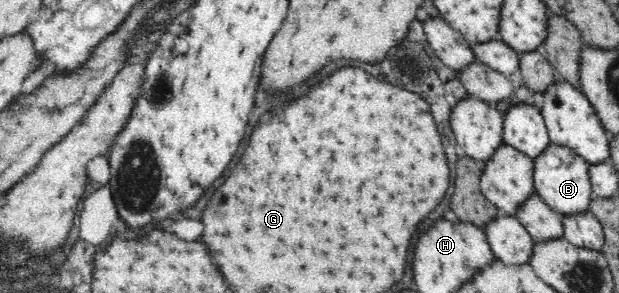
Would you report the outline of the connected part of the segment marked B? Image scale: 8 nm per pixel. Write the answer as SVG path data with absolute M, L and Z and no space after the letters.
M549 143L547 147L533 158L533 188L535 193L553 210L571 215L589 210L589 201L593 198L589 182L589 165L578 153L568 147Z

